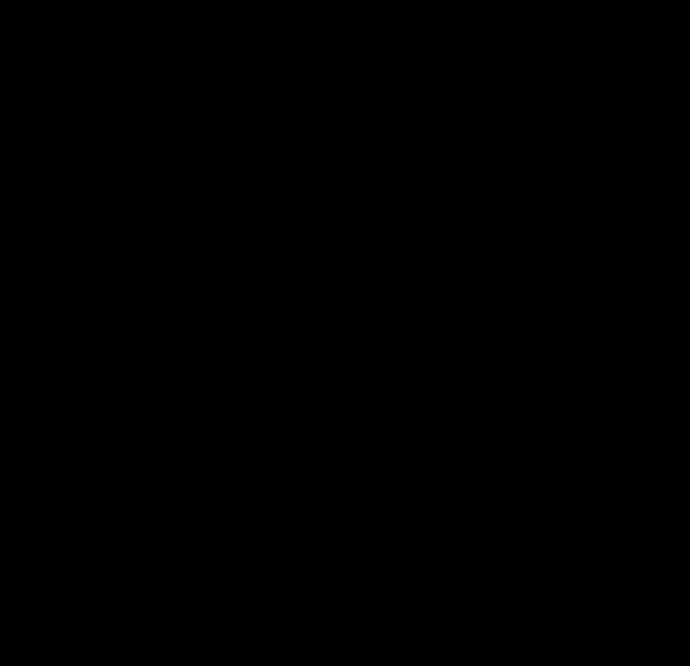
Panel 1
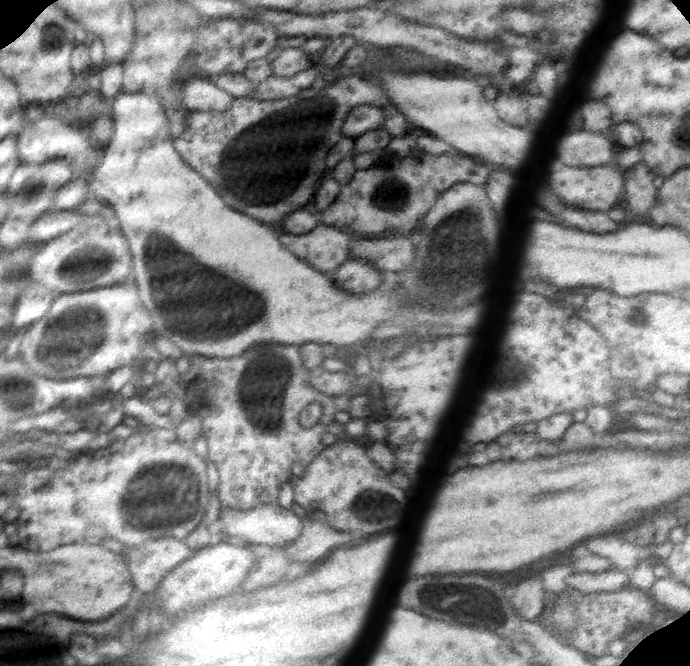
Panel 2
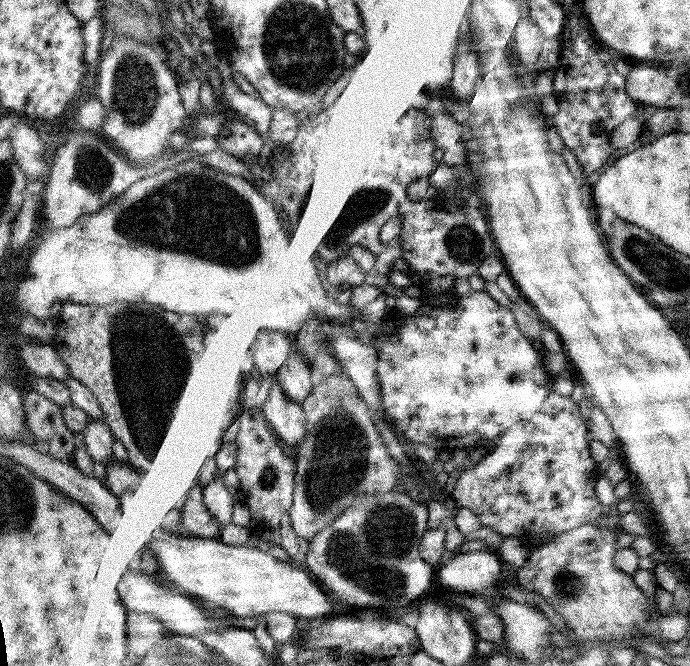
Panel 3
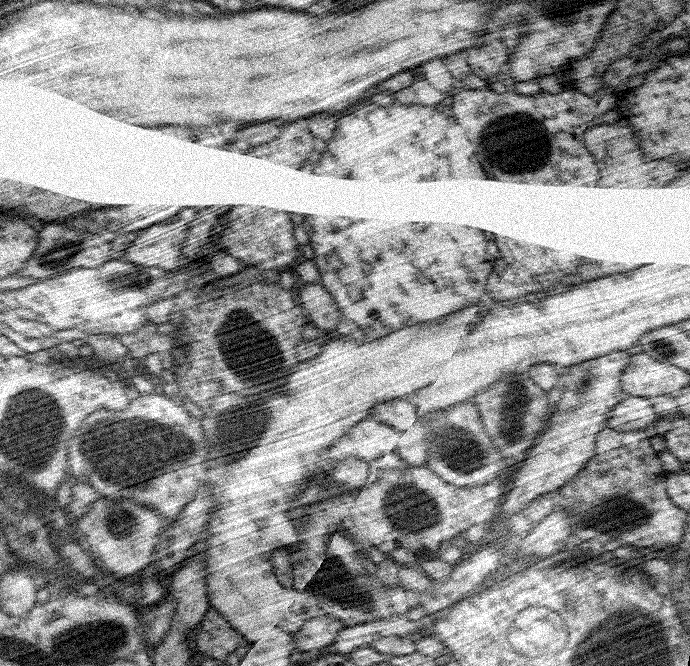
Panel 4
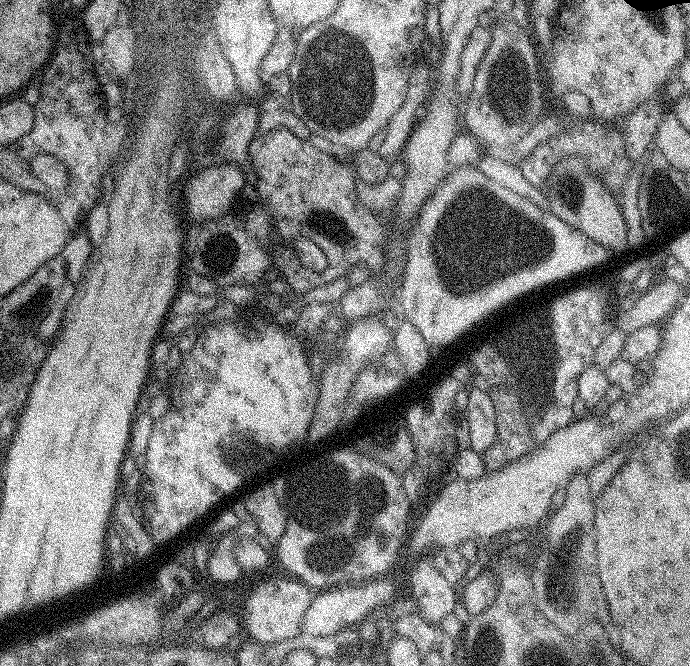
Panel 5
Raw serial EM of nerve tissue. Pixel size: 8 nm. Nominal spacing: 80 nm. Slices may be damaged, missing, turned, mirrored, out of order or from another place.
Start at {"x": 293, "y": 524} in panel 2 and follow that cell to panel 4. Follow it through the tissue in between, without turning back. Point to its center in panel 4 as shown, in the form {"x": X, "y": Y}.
{"x": 158, "y": 247}

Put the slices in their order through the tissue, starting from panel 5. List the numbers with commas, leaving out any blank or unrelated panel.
5, 3, 2, 4

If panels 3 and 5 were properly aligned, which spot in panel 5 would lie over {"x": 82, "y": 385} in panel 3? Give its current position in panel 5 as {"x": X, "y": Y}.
{"x": 596, "y": 349}

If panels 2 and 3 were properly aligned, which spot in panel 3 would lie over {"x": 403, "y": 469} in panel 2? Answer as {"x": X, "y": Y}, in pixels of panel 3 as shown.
{"x": 450, "y": 288}

